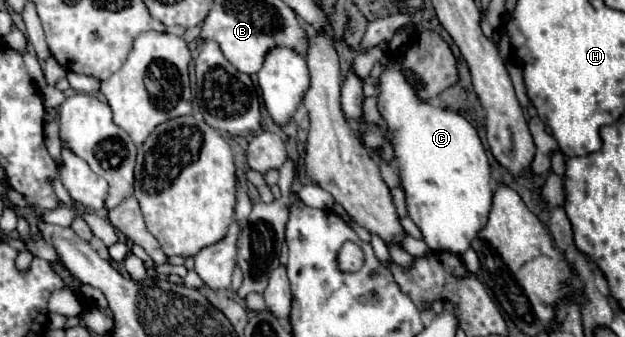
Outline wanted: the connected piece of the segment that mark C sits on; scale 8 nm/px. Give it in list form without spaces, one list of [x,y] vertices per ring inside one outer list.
[[[389,59],[387,69],[381,73],[379,111],[387,121],[387,137],[391,139],[391,147],[395,153],[393,163],[397,163],[397,169],[401,173],[401,187],[407,195],[409,217],[421,229],[425,243],[433,251],[449,251],[453,255],[463,255],[471,247],[471,241],[477,237],[477,231],[485,227],[493,201],[491,167],[475,127],[455,111],[419,101],[411,83],[405,81],[405,71],[401,69],[401,63],[397,59]]]

